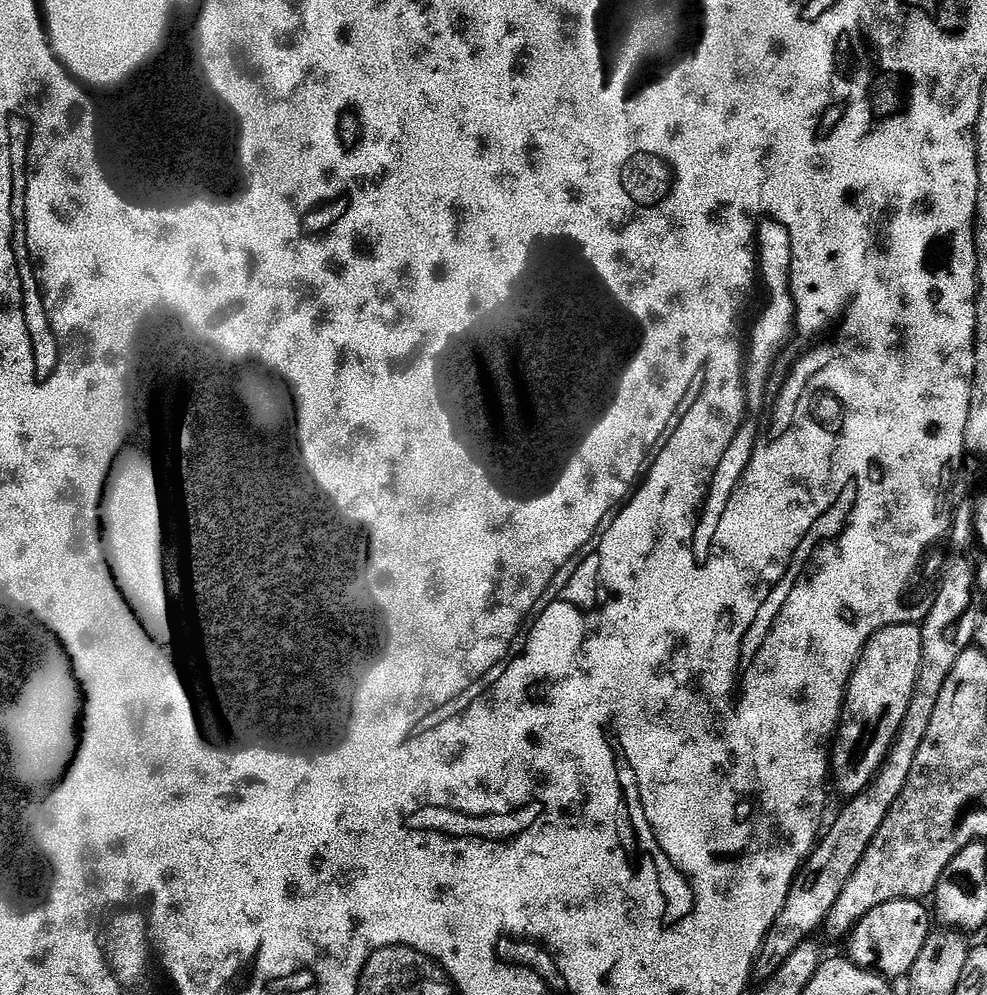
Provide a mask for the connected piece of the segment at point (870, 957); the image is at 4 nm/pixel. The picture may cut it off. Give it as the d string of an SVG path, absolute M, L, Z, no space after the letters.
M891 900L870 910L870 914L866 914L866 918L862 918L852 929L847 941L847 955L859 968L878 972L885 978L907 977L914 962L918 962L918 954L922 954L922 946L926 946L930 931L930 912L924 906L919 900Z

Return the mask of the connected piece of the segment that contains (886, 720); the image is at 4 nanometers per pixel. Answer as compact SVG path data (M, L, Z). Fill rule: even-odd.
M891 624L869 638L844 694L844 711L840 713L840 726L830 752L830 768L880 771L902 718L906 718L906 706L910 706L921 662L922 634L917 625Z

